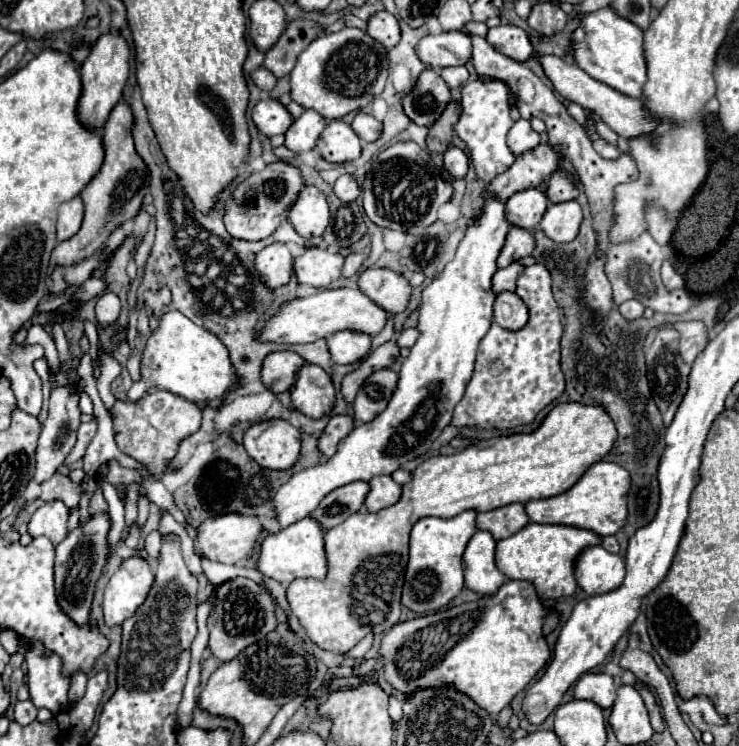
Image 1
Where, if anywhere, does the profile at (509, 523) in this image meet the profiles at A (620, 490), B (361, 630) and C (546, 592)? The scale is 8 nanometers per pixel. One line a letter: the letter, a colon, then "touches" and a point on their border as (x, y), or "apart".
A: touches (527, 513)
B: touches (502, 506)
C: touches (514, 533)

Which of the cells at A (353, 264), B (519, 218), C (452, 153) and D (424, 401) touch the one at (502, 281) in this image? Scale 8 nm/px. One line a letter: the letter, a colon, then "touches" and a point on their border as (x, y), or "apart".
A: apart
B: apart
C: apart
D: touches (491, 282)

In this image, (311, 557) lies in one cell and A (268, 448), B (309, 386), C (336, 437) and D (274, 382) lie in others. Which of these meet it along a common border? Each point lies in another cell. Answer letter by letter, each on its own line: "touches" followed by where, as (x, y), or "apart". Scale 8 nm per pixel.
A: apart
B: apart
C: apart
D: apart

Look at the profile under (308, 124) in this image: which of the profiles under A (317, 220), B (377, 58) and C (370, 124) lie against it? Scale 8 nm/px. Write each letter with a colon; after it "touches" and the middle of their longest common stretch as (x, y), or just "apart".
A: apart
B: touches (318, 112)
C: apart

